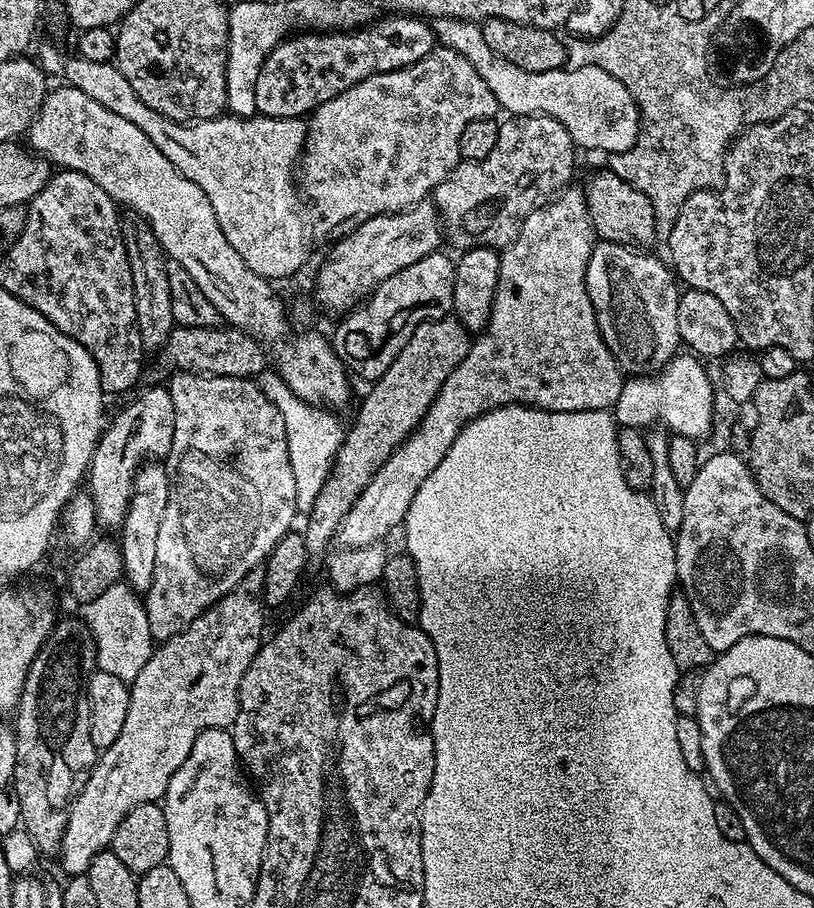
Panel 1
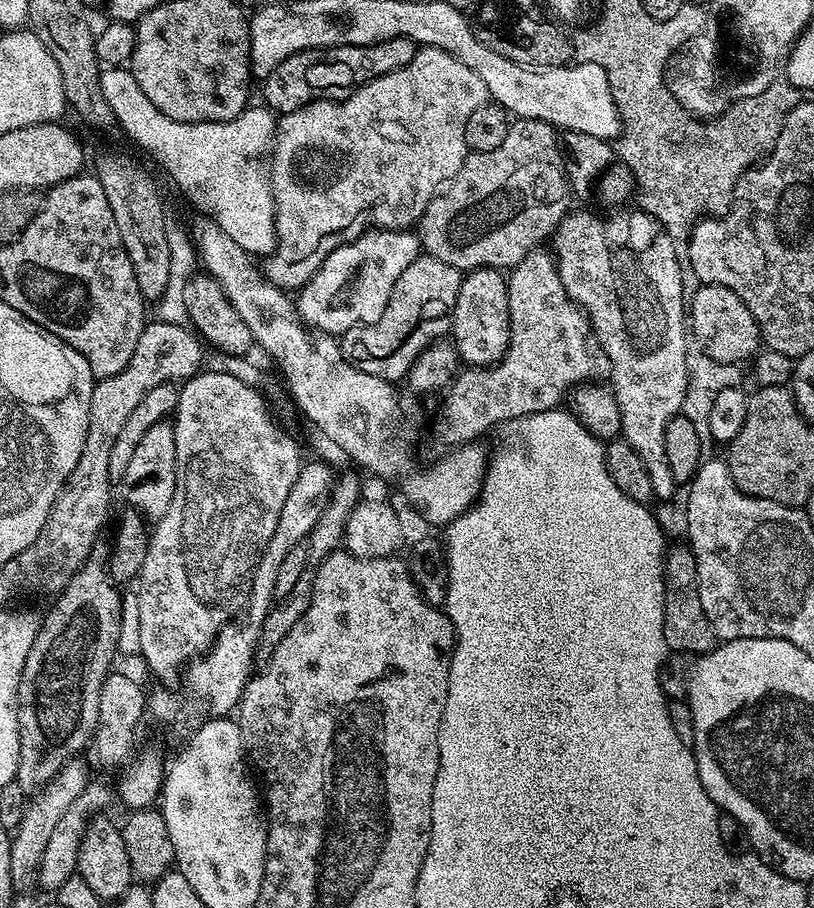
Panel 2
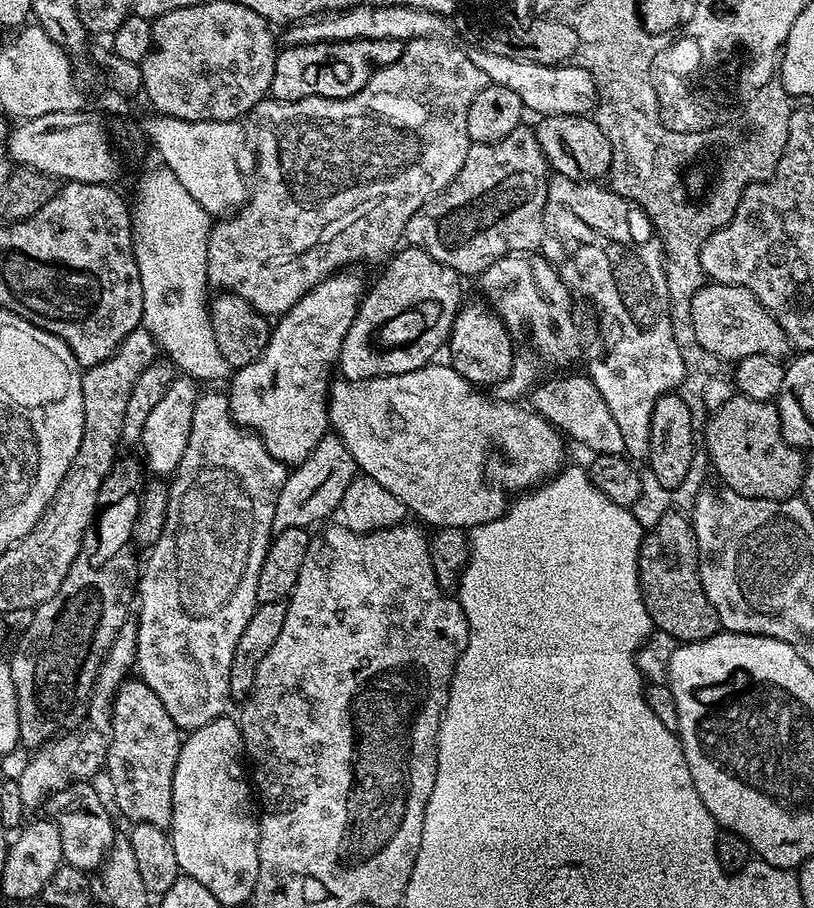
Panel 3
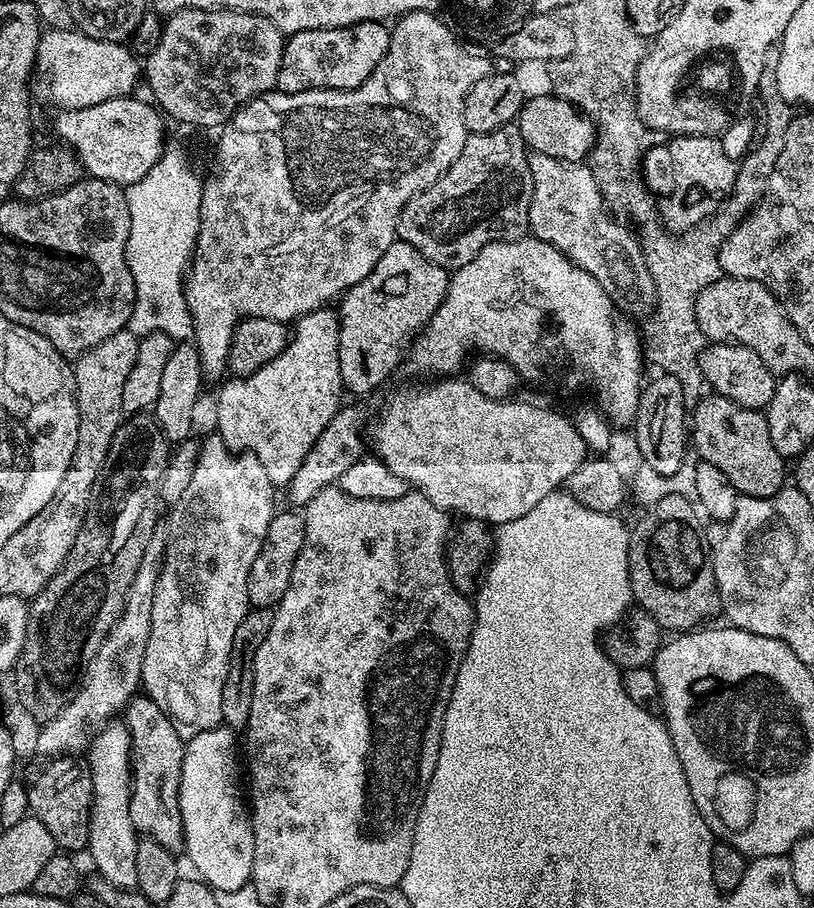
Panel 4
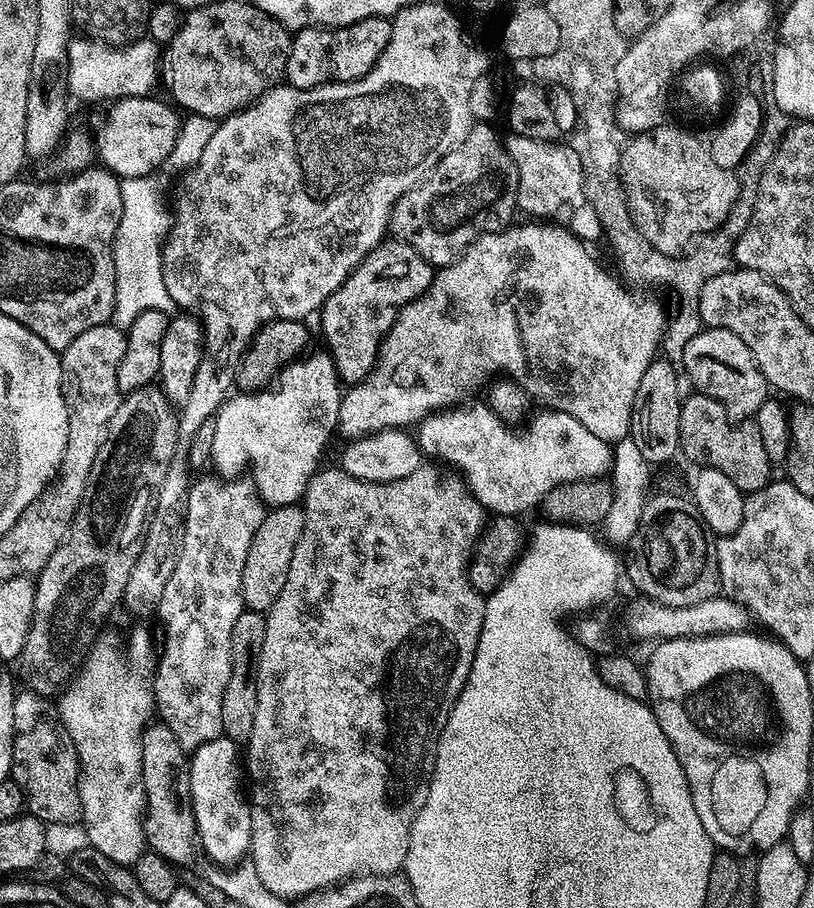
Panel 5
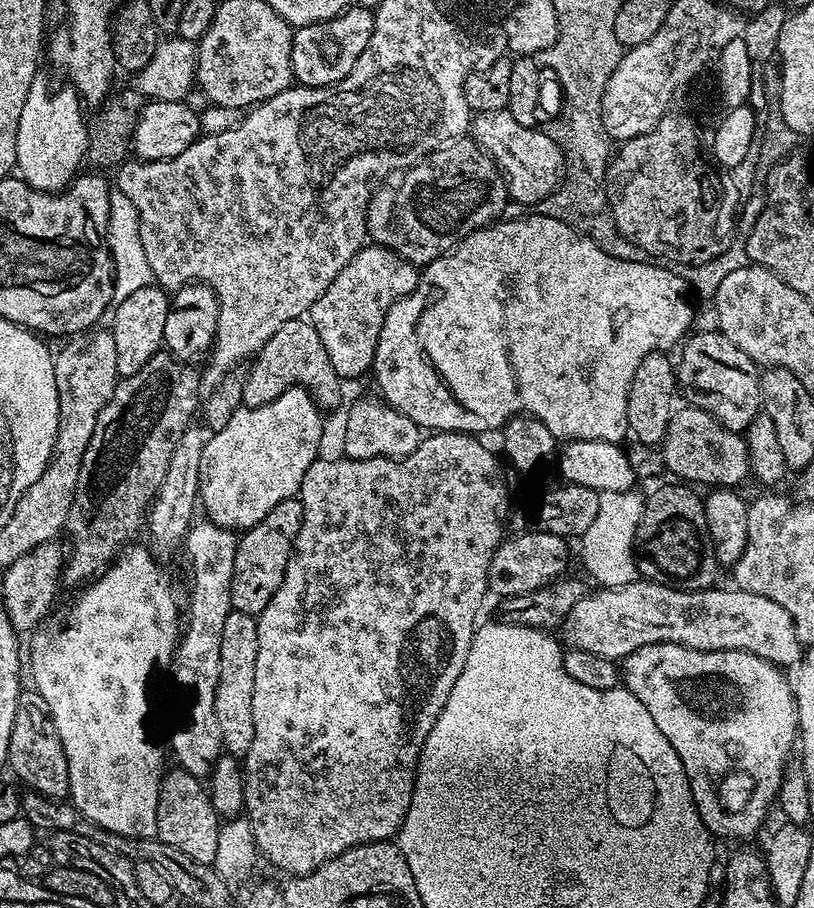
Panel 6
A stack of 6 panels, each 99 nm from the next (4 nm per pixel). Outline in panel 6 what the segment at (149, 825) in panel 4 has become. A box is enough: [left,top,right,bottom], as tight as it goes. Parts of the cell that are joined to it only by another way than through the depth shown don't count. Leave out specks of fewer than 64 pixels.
[156,766,222,865]

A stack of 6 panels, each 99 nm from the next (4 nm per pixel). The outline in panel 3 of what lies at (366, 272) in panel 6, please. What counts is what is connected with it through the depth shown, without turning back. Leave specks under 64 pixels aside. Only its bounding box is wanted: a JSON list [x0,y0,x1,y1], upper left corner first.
[338,246,462,380]

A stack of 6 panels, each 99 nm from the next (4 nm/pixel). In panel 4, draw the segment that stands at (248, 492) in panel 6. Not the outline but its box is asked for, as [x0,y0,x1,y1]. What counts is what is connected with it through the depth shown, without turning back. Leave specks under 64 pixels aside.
[216,307,342,486]

